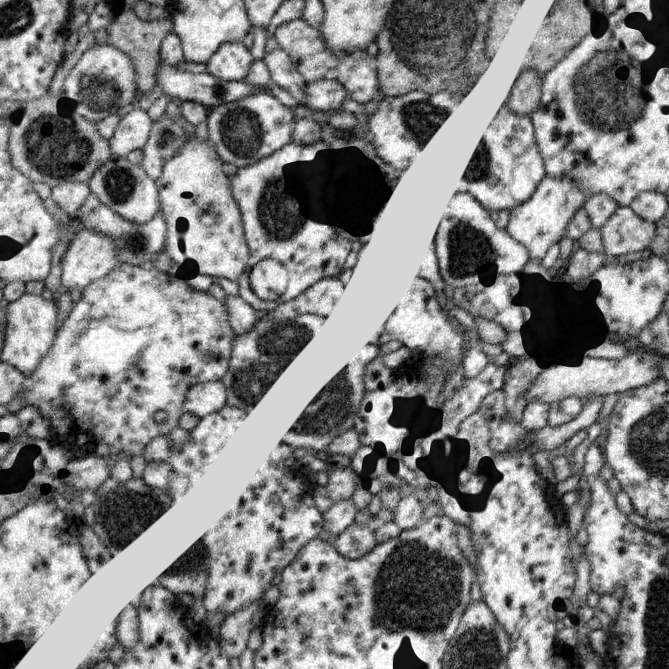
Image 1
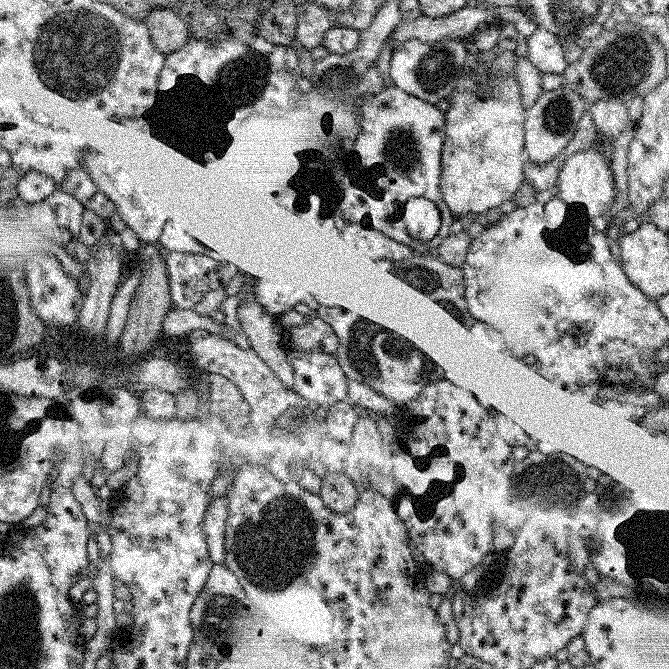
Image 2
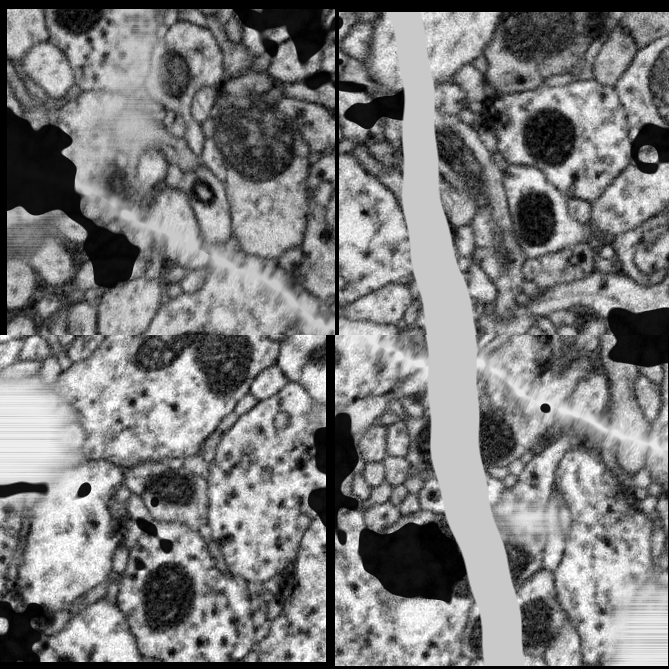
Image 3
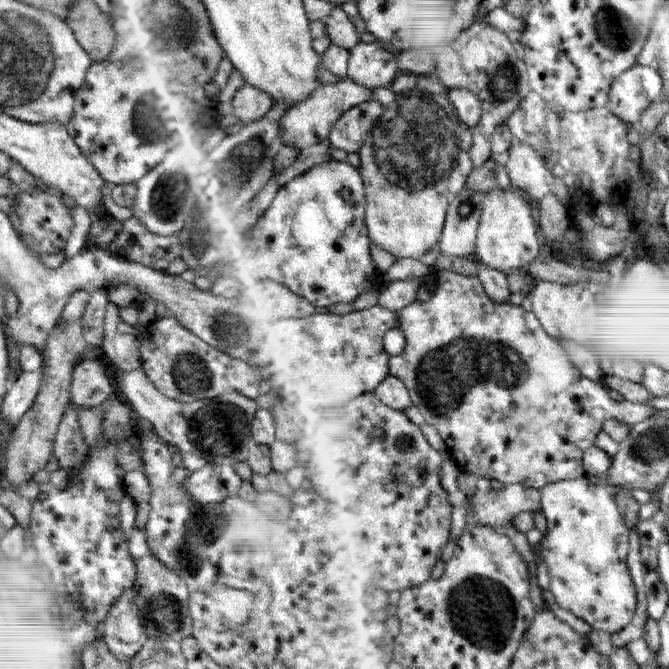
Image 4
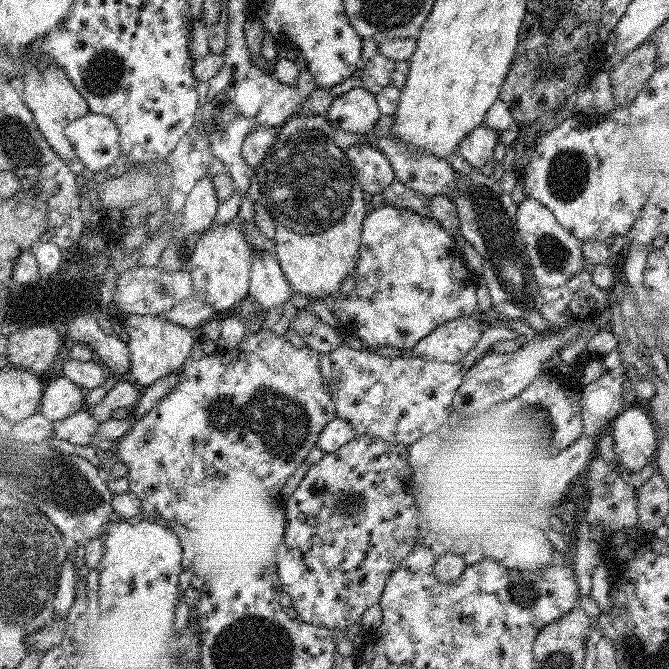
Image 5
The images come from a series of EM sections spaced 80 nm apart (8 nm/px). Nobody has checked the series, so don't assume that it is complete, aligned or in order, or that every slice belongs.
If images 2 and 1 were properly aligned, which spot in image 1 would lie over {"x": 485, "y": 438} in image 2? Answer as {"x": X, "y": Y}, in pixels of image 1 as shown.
{"x": 184, "y": 459}

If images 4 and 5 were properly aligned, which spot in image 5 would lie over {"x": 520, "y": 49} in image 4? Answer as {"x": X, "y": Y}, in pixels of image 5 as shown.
{"x": 204, "y": 94}

